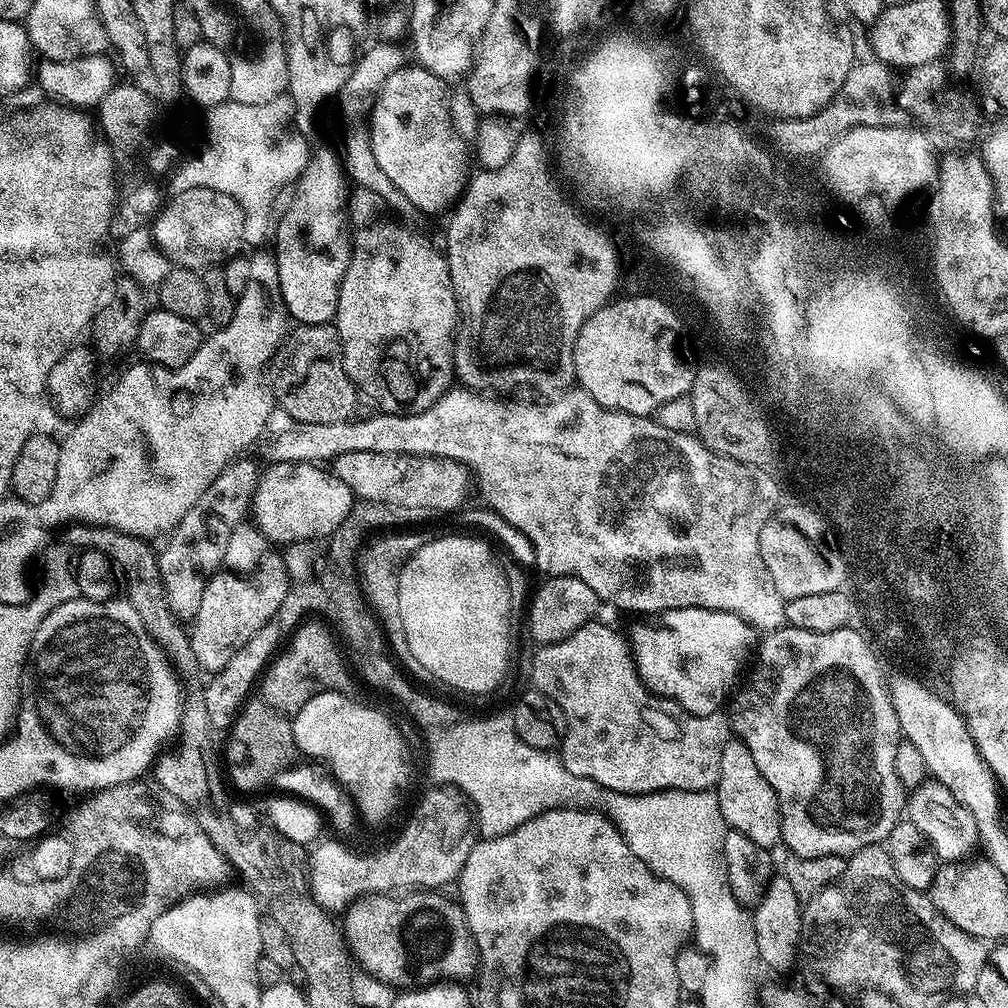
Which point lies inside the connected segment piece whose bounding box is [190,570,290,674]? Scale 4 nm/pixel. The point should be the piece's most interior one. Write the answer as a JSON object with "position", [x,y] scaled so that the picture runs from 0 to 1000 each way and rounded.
{"position":[230,605]}

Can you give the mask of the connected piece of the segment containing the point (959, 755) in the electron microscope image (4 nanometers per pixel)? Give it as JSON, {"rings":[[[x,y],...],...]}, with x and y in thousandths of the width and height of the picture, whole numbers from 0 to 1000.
{"rings":[[[892,674],[889,678],[881,675],[880,681],[881,690],[885,693],[896,733],[911,740],[912,747],[918,753],[920,765],[933,778],[938,780],[946,788],[949,796],[958,804],[962,804],[962,808],[966,808],[968,813],[983,812],[992,813],[994,808],[991,788],[993,787],[990,785],[988,769],[972,751],[960,721],[940,706],[940,702],[938,702],[927,690],[916,688],[912,679],[905,678],[905,675]]]}

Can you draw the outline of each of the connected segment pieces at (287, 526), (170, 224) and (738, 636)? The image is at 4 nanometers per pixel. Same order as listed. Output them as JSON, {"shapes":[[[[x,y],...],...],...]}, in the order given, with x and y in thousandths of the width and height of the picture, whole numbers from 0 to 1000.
{"shapes":[[[[266,460],[263,468],[254,477],[248,512],[263,534],[271,541],[285,542],[301,536],[317,536],[328,533],[334,522],[347,510],[351,493],[347,482],[334,472],[326,470],[316,460]]],[[[181,187],[174,191],[175,195],[168,197],[160,206],[149,222],[149,233],[155,239],[155,244],[174,265],[201,268],[211,264],[218,264],[223,259],[239,253],[242,245],[240,236],[240,204],[228,196],[228,192],[220,192],[216,188],[207,187]]],[[[670,603],[643,609],[632,615],[635,616],[628,621],[627,631],[625,630],[625,646],[627,654],[631,657],[631,667],[635,671],[635,676],[643,682],[643,686],[661,694],[668,694],[674,702],[680,702],[689,710],[703,710],[714,706],[717,698],[719,701],[724,688],[731,682],[730,670],[733,669],[734,662],[741,657],[742,646],[745,643],[747,646],[746,620],[732,613],[732,609],[703,603]]]]}

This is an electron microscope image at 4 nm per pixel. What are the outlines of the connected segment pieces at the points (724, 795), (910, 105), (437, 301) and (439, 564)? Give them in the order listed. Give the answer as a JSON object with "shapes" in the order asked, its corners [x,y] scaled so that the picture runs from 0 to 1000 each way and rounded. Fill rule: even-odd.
{"shapes":[[[[732,732],[722,733],[716,744],[716,764],[712,768],[708,785],[716,804],[716,812],[725,824],[740,827],[744,835],[752,835],[752,839],[763,843],[775,836],[772,792],[764,776],[756,772],[756,764],[752,764],[744,744]]],[[[919,62],[915,65],[907,65],[896,72],[895,77],[891,79],[891,106],[897,112],[898,116],[905,115],[912,126],[920,129],[922,132],[930,133],[934,131],[937,135],[945,135],[948,139],[964,139],[968,135],[968,126],[972,123],[972,107],[968,104],[968,99],[962,92],[943,91],[937,87],[937,67],[933,62]]],[[[397,222],[356,227],[348,235],[349,251],[343,272],[337,281],[332,322],[337,332],[343,371],[358,390],[361,389],[381,411],[418,409],[450,381],[452,354],[450,334],[454,328],[452,297],[444,271],[441,251],[421,234]]],[[[434,531],[425,540],[419,542],[413,548],[413,556],[405,560],[405,567],[399,568],[397,574],[397,603],[399,604],[399,621],[405,623],[405,636],[409,639],[409,647],[413,647],[413,652],[425,663],[429,663],[431,676],[436,671],[440,671],[440,675],[448,679],[456,679],[456,683],[472,683],[470,690],[476,692],[476,683],[484,683],[486,686],[496,683],[499,680],[500,670],[504,667],[504,610],[506,609],[506,589],[503,585],[503,575],[497,563],[497,557],[492,557],[488,553],[488,548],[476,536],[471,536],[468,532],[436,532]]]]}

